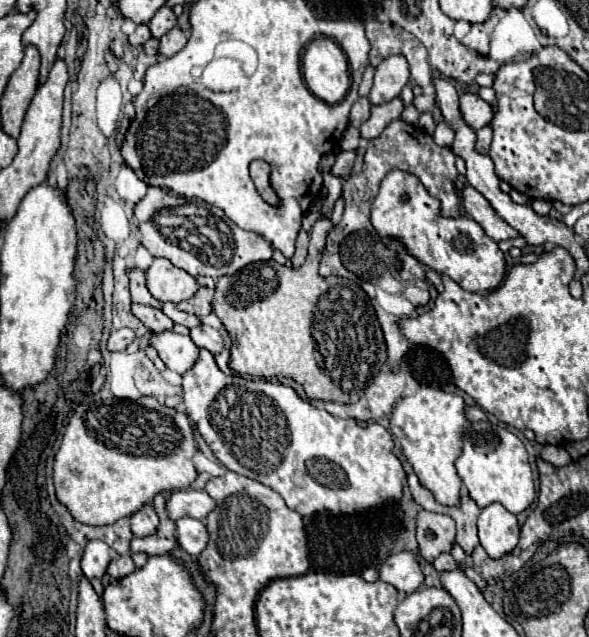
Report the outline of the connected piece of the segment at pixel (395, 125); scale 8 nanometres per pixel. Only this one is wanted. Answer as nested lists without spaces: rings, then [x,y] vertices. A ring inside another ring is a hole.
[[[401,119],[393,121],[377,139],[371,139],[369,147],[365,151],[363,171],[359,175],[351,175],[343,181],[345,213],[327,237],[319,273],[323,277],[339,275],[339,277],[359,283],[373,301],[377,295],[377,291],[375,291],[377,275],[381,275],[383,269],[397,269],[401,279],[419,279],[419,275],[423,275],[423,271],[425,271],[425,265],[421,261],[417,261],[407,251],[407,247],[403,247],[403,243],[399,243],[397,239],[379,237],[379,233],[375,233],[371,219],[369,219],[373,195],[377,195],[381,179],[395,167],[415,175],[425,185],[425,189],[435,199],[439,199],[443,217],[459,217],[461,215],[461,207],[459,207],[461,201],[455,193],[455,179],[459,173],[455,169],[455,153],[451,151],[451,147],[439,147],[433,141],[433,137],[429,137],[425,131],[421,131],[415,125],[405,123]],[[357,231],[363,231],[363,233],[357,233]]]

